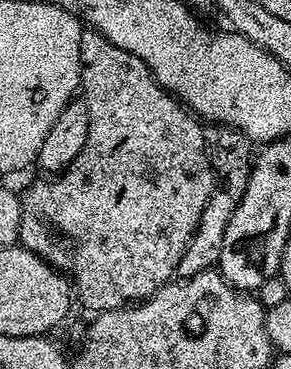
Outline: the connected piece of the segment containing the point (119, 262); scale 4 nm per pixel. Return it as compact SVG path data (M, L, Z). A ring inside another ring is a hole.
M86 28L80 36L80 64L82 65L80 94L86 107L90 109L88 140L84 140L84 148L80 156L72 160L67 170L53 176L38 176L42 178L36 179L26 191L21 191L22 211L20 212L18 242L24 249L40 256L49 266L62 271L70 279L77 301L79 298L90 312L101 312L143 302L146 298L153 296L165 282L171 281L178 274L180 256L184 256L184 248L188 248L200 224L200 212L204 212L204 204L208 204L212 196L216 185L216 175L214 166L210 162L203 123L150 75L150 69L144 64L144 60L140 60L140 56L132 56L132 52L124 52L124 48L116 48L116 44L112 44L112 40L105 38L99 30Z

